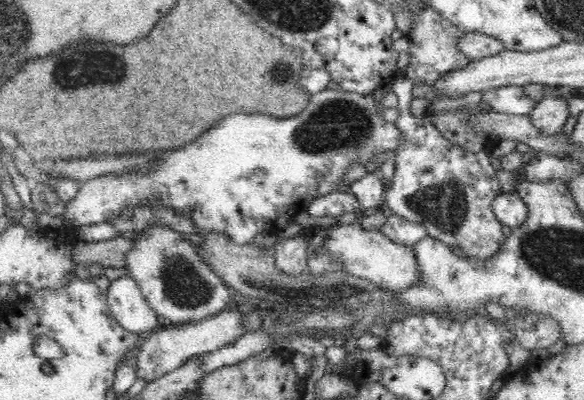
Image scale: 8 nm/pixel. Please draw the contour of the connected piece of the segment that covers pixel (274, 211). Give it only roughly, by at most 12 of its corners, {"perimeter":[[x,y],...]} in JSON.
{"perimeter":[[372,93],[228,115],[147,172],[86,180],[65,227],[171,207],[246,245],[380,162]]}

